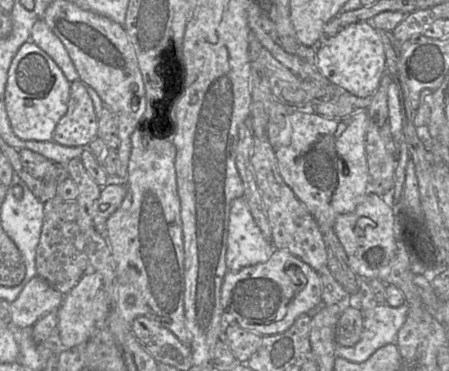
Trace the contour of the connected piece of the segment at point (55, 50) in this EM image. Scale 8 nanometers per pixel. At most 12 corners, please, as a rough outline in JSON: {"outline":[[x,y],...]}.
{"outline":[[45,21],[30,40],[53,59],[70,83],[80,79],[65,46]]}

